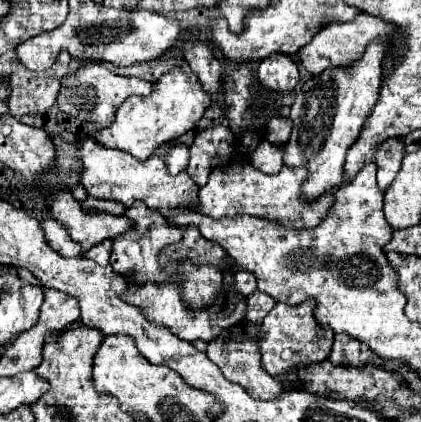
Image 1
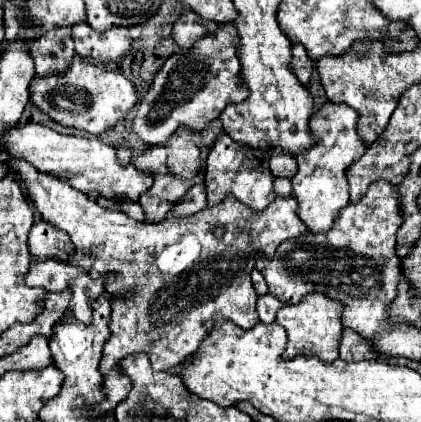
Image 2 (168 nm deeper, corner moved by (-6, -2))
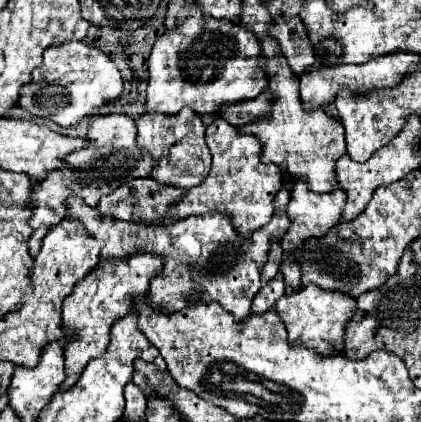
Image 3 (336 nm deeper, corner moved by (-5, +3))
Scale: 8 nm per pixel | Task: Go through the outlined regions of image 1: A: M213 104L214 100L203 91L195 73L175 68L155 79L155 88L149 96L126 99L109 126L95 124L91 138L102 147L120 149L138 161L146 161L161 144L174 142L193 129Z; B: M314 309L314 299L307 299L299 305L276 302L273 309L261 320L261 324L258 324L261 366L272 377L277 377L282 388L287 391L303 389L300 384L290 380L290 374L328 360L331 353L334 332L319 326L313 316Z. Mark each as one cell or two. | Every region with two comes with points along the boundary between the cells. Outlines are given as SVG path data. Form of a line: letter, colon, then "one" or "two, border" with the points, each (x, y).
A: one
B: one

